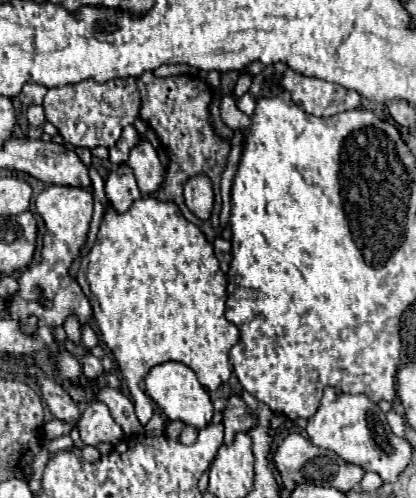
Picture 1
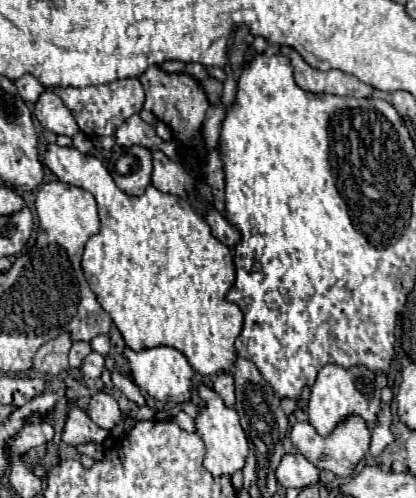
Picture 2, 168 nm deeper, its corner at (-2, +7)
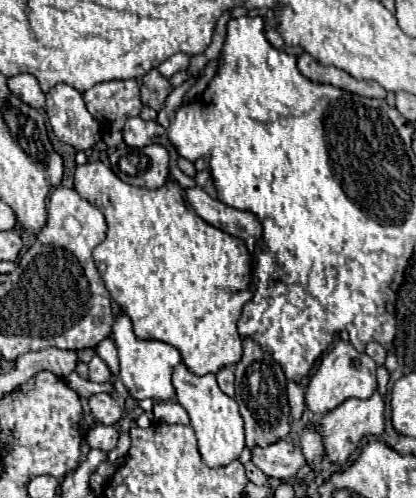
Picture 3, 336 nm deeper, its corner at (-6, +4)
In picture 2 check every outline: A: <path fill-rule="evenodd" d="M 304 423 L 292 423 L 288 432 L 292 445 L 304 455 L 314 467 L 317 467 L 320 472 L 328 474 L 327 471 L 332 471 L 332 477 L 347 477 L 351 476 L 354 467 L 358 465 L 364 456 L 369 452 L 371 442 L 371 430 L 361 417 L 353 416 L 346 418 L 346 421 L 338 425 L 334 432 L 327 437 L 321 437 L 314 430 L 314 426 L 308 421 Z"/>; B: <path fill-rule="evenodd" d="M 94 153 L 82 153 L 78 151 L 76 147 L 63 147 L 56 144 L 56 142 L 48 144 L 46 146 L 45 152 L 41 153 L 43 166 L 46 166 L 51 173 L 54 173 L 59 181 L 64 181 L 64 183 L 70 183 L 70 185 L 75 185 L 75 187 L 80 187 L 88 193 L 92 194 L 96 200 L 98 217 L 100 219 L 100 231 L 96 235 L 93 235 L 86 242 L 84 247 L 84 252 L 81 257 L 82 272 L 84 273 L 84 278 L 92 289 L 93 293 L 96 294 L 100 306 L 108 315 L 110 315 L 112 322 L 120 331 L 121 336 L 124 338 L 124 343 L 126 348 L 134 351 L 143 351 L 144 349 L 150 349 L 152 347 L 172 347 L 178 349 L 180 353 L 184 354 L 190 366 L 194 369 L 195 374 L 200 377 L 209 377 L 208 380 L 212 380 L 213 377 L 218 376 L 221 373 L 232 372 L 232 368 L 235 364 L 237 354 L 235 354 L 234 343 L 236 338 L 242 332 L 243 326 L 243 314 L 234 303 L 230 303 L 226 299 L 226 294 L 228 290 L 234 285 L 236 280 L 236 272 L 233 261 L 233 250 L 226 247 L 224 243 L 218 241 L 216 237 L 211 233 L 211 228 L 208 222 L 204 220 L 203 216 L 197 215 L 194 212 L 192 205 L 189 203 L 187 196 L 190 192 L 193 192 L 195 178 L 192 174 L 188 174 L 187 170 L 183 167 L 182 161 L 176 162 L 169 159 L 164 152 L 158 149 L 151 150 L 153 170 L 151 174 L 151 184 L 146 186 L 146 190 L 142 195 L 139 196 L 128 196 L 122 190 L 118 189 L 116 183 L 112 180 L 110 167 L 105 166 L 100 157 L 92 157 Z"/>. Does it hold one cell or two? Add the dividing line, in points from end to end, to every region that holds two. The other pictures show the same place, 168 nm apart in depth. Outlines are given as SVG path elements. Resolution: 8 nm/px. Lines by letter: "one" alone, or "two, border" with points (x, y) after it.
A: one
B: two, border (151, 185), (164, 192), (186, 198)

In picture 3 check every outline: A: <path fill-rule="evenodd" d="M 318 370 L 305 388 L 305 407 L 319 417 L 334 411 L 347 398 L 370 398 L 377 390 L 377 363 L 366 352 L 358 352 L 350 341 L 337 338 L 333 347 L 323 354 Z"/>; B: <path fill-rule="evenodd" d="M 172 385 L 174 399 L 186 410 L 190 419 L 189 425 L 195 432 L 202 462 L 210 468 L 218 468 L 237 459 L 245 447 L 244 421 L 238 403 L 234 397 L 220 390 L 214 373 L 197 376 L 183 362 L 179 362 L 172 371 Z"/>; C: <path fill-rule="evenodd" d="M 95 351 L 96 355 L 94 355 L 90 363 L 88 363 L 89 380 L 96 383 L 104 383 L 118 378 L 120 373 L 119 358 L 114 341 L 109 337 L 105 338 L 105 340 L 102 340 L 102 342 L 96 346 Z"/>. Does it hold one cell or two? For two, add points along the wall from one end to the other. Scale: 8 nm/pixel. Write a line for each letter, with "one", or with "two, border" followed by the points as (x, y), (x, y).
A: one
B: one
C: two, border (96, 355), (107, 365), (114, 377)

